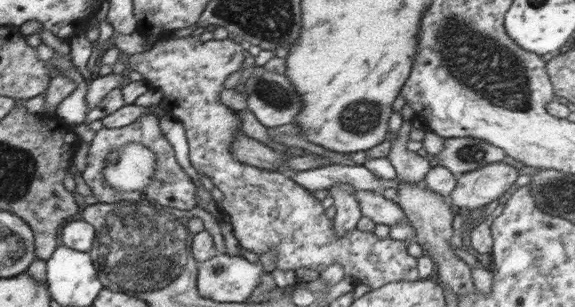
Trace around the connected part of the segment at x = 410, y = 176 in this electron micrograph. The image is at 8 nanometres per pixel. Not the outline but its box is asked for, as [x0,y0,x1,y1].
[385,121,430,183]

